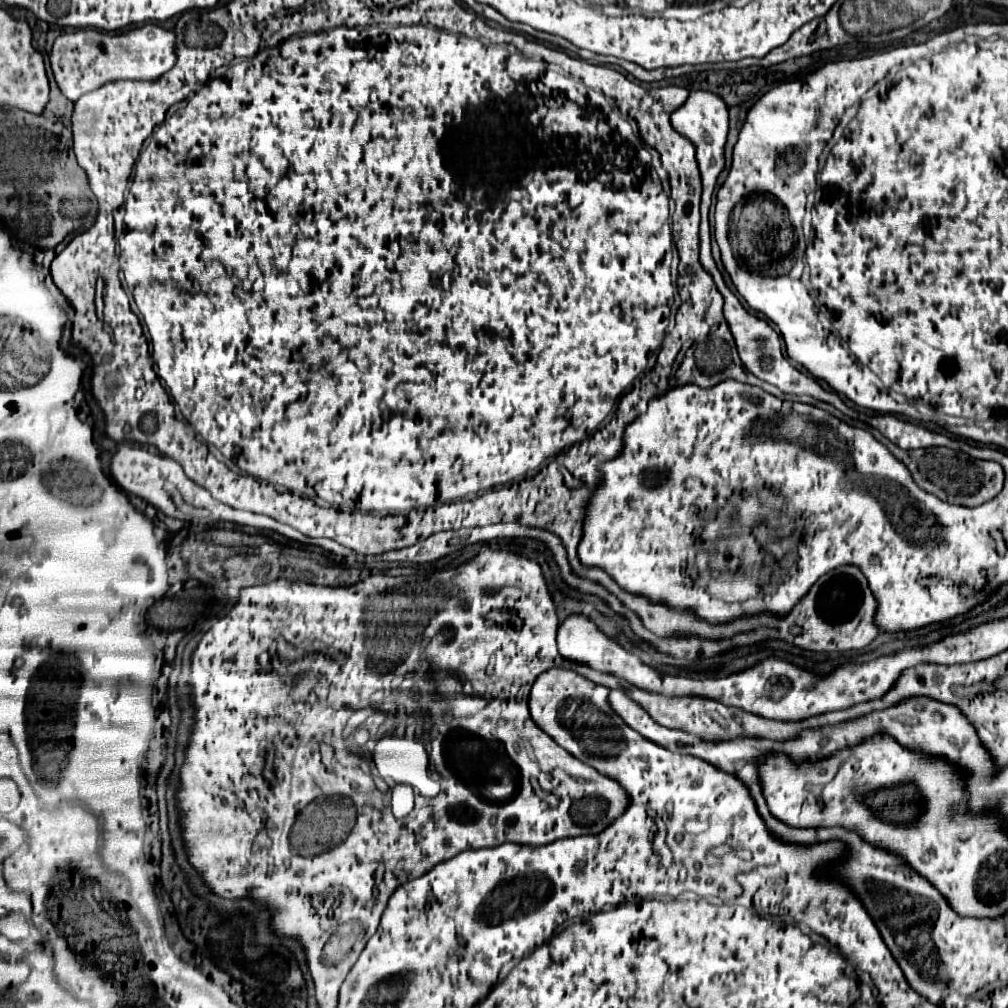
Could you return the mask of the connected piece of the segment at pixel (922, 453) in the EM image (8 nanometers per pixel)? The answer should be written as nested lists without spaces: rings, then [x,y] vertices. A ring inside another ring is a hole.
[[[894,445],[894,455],[910,469],[914,481],[928,493],[934,493],[946,503],[976,507],[990,499],[994,499],[1002,491],[1004,483],[1004,471],[996,461],[984,461],[984,459],[972,459],[966,455],[960,455],[958,451],[952,451],[948,447],[930,447],[930,449],[912,449],[904,451],[898,445]]]

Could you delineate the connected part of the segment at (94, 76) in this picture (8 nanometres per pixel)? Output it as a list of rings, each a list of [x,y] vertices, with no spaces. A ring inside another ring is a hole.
[[[144,25],[126,33],[104,33],[96,29],[80,29],[62,33],[50,51],[50,67],[58,89],[72,103],[84,93],[100,89],[112,81],[154,81],[160,79],[176,63],[174,31],[158,25]]]

